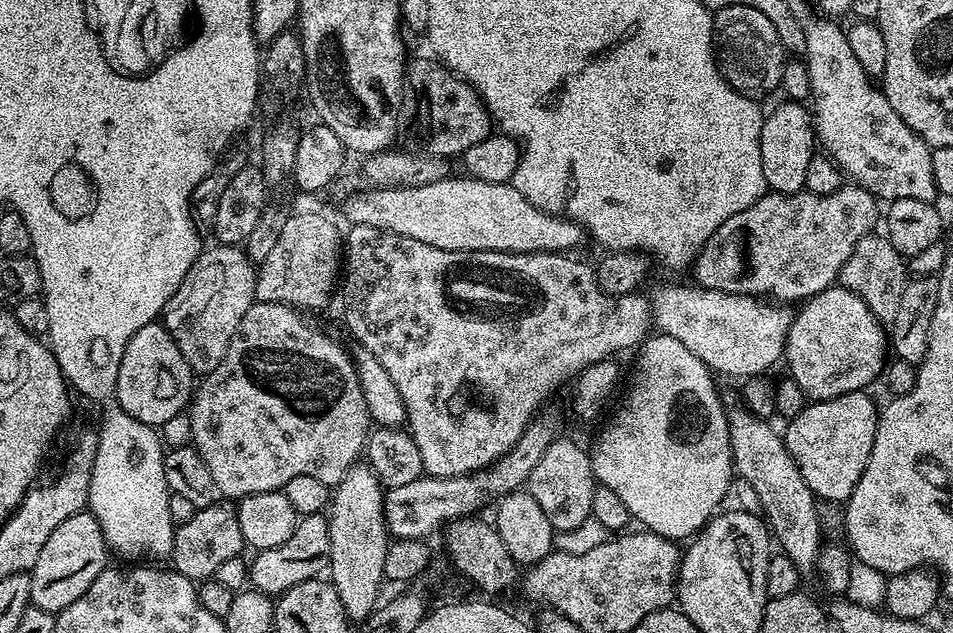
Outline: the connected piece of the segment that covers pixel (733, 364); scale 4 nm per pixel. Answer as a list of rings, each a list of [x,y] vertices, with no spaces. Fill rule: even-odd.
[[[668,284],[665,288],[656,288],[650,292],[650,307],[652,310],[652,317],[657,329],[663,335],[670,338],[678,338],[678,342],[682,342],[682,346],[686,346],[686,350],[690,350],[694,355],[700,359],[703,364],[708,367],[713,373],[719,374],[721,372],[724,376],[740,376],[739,378],[747,378],[750,376],[758,376],[767,373],[767,368],[772,368],[776,363],[781,363],[782,357],[785,355],[788,347],[788,331],[792,326],[793,313],[787,312],[787,307],[781,306],[776,302],[769,302],[767,299],[758,296],[739,296],[738,294],[730,294],[729,292],[718,292],[713,288],[702,288],[699,286],[691,286],[684,284]]]

